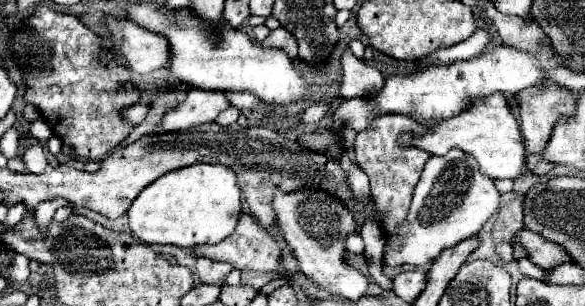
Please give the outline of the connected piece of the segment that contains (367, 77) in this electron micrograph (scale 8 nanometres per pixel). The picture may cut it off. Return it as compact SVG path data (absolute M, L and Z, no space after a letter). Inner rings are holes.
M351 49L343 51L341 67L343 67L341 84L341 95L343 97L365 97L371 91L381 89L384 75L373 65L357 59L351 53ZM375 76L381 77L381 79L375 81L377 79Z

